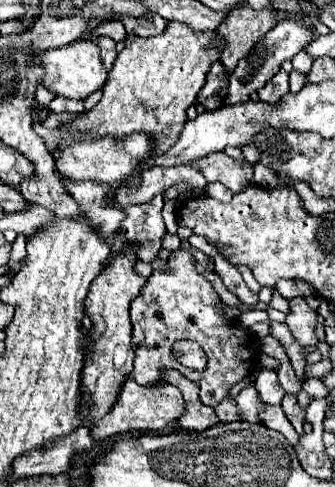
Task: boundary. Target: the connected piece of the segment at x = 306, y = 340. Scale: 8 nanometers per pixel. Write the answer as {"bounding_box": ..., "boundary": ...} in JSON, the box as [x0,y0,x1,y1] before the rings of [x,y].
{"bounding_box":[287,298,319,346],"boundary":[[[293,298],[295,304],[291,304],[291,312],[287,314],[287,326],[293,332],[293,336],[301,342],[301,346],[315,346],[319,340],[315,338],[315,326],[319,314],[305,302],[305,298]]]}

